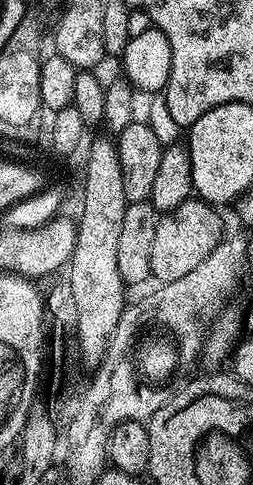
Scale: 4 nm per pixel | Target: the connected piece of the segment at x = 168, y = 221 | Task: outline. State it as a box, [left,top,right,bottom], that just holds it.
[150,196,225,284]

